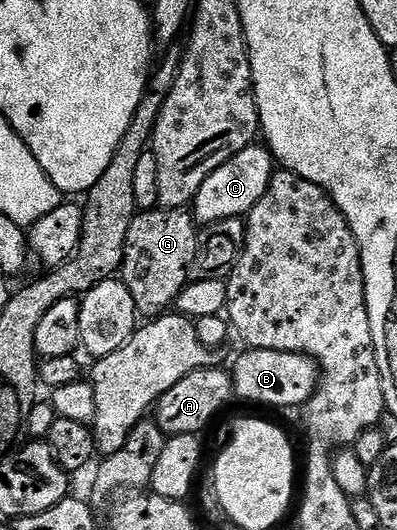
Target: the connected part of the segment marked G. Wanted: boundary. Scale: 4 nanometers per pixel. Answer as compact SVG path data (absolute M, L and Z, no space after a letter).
M189 207L157 208L139 211L128 228L125 239L124 262L120 269L120 279L127 286L132 300L136 303L138 314L146 320L157 319L177 301L189 281L191 262L195 260L200 243L199 233L193 211Z

